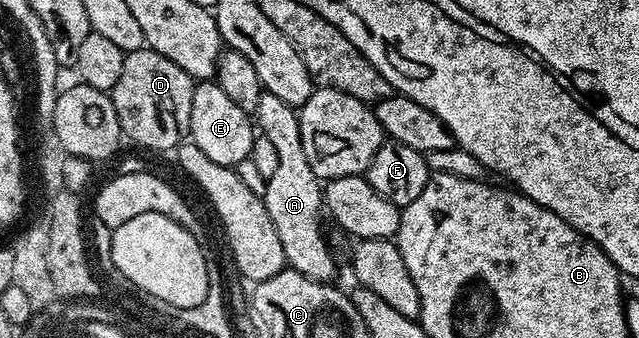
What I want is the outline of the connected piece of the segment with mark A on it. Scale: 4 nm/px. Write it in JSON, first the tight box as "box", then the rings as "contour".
{"box":[254,91,336,283],"contour":[[[265,91],[258,101],[258,109],[254,112],[254,123],[259,134],[268,138],[278,152],[278,170],[268,178],[262,198],[266,213],[270,213],[270,221],[274,221],[274,229],[278,229],[284,262],[291,270],[314,281],[332,283],[336,275],[336,259],[324,240],[323,229],[320,228],[322,180],[314,173],[314,169],[310,169],[310,161],[306,161],[297,108],[286,105],[286,101],[281,101],[274,97],[274,93]]]}

